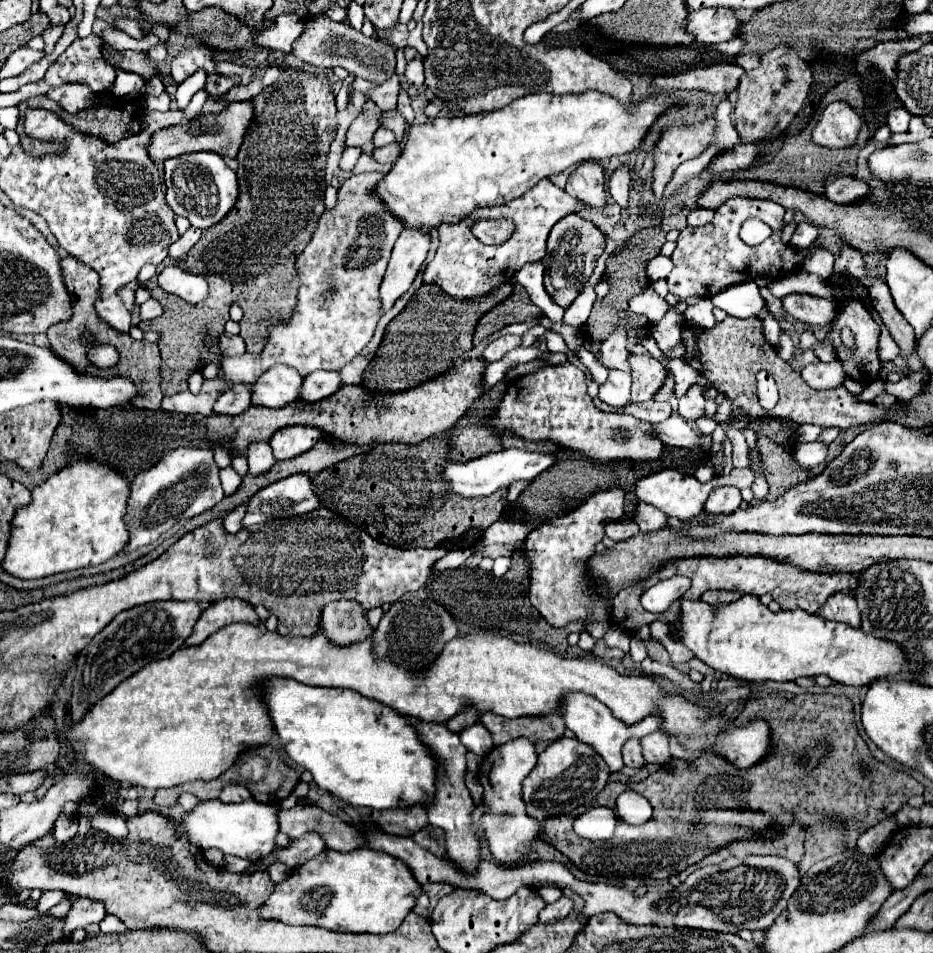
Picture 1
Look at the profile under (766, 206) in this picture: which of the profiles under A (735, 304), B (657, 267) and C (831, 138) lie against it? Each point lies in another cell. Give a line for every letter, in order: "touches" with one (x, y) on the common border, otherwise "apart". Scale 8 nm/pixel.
A: touches (732, 285)
B: touches (672, 267)
C: apart

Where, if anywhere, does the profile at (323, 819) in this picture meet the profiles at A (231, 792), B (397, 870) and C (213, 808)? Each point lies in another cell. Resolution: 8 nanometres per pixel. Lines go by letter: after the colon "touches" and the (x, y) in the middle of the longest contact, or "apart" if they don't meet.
A: apart
B: touches (343, 851)
C: touches (278, 819)

